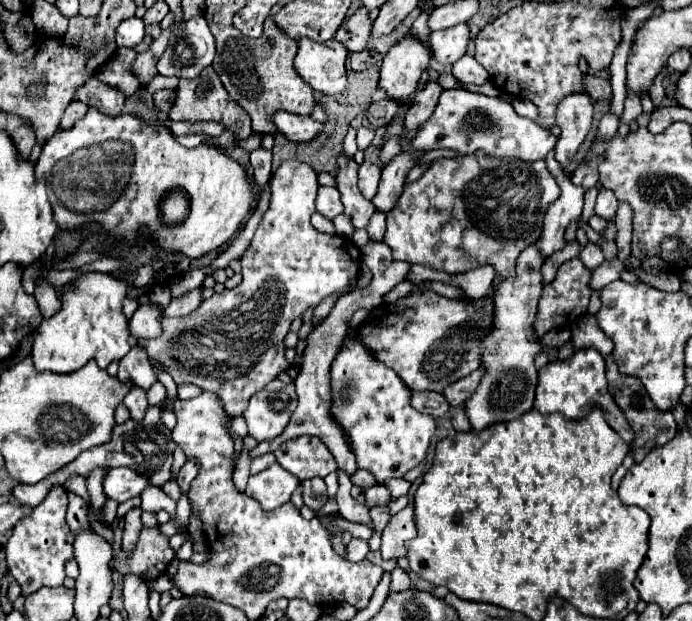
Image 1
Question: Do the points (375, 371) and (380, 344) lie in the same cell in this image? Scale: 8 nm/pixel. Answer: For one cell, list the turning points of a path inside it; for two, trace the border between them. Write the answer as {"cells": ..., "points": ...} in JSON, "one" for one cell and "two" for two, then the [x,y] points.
{"cells":"two","points":[[356,331],[361,345],[366,345],[371,350],[371,353],[378,357],[380,362],[394,370],[400,376],[401,381]]}

